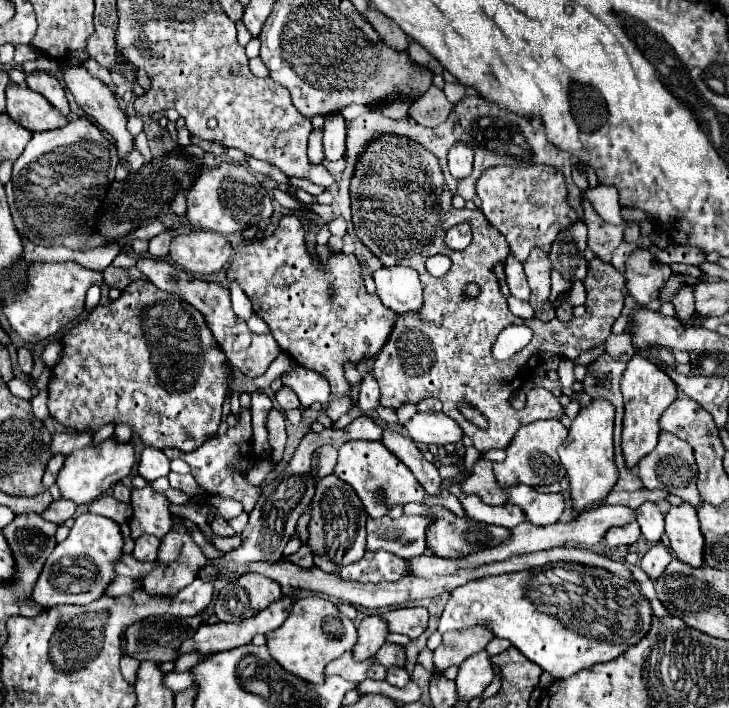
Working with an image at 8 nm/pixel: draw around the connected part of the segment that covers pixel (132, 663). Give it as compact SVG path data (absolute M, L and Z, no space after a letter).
M122 634L122 658L120 658L120 670L122 670L122 676L130 682L130 684L134 684L134 672L138 670L138 660L134 660L134 658L130 658L128 654L126 654L126 636Z

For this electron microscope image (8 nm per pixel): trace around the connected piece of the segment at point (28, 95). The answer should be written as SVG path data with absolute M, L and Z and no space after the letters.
M8 84L6 88L6 114L30 132L54 130L68 124L68 118L62 116L42 94L18 84Z

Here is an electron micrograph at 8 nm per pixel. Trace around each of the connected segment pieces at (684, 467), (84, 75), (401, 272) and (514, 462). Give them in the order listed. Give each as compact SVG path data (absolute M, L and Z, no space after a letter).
M668 432L660 434L658 446L638 462L638 476L640 476L642 484L650 490L654 490L654 488L668 490L670 494L684 498L692 506L698 506L702 502L698 490L696 490L698 468L696 468L696 462L694 462L694 452L692 452L690 444L676 438L674 434L668 434Z
M68 64L64 70L62 70L62 76L64 76L64 84L66 88L74 94L76 98L76 104L86 112L88 118L92 118L98 126L102 126L106 132L110 132L110 136L114 138L116 146L118 146L118 154L120 156L128 156L128 152L132 150L132 136L128 134L126 130L126 116L124 112L120 110L120 104L118 100L112 96L112 92L108 90L106 84L102 84L98 78L94 78L82 64Z
M404 266L380 268L372 274L376 282L376 294L382 304L396 314L420 312L424 304L422 284L418 280L418 272Z
M538 420L534 424L528 424L526 428L518 430L518 436L514 436L514 444L506 450L506 460L494 464L496 480L502 488L510 488L516 484L528 484L532 488L542 486L548 482L548 478L558 480L564 474L564 468L558 460L556 448L566 440L568 430L562 426L560 420Z

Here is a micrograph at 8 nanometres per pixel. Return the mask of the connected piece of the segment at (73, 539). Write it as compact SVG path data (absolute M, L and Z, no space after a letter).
M90 512L80 514L70 530L70 536L56 544L50 558L46 560L28 602L36 602L40 608L52 608L58 604L76 604L86 606L98 600L108 584L116 578L116 562L124 546L124 538L120 534L120 526L110 518L100 518Z

